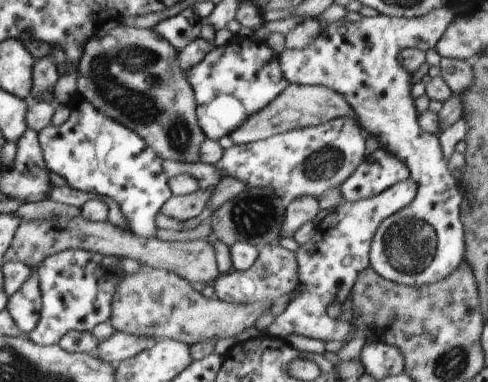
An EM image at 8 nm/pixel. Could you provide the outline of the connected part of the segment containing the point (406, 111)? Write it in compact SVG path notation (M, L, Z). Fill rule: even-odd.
M442 7L414 18L378 15L364 17L360 22L340 19L330 23L310 46L304 49L285 49L278 54L282 74L288 82L297 85L324 85L342 94L342 98L356 113L366 138L376 138L378 146L394 154L394 158L402 160L408 168L409 177L416 182L418 189L414 200L406 208L380 223L369 250L370 267L382 278L405 287L422 288L436 284L448 278L465 261L466 228L461 221L464 200L458 190L458 182L448 170L448 160L442 154L439 135L424 132L418 124L418 113L411 94L412 73L404 68L398 58L404 49L412 46L420 47L423 51L434 49L455 15L453 7Z

